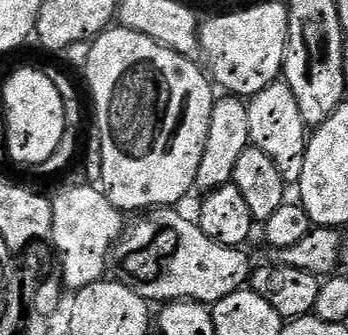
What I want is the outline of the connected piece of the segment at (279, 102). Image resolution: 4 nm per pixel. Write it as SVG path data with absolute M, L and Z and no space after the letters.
M275 82L264 90L260 90L248 100L248 130L250 142L268 158L272 158L272 166L280 170L280 178L287 186L296 186L300 182L300 174L304 174L304 158L306 157L306 141L308 125L300 118L300 106L296 106L296 94L284 82Z

